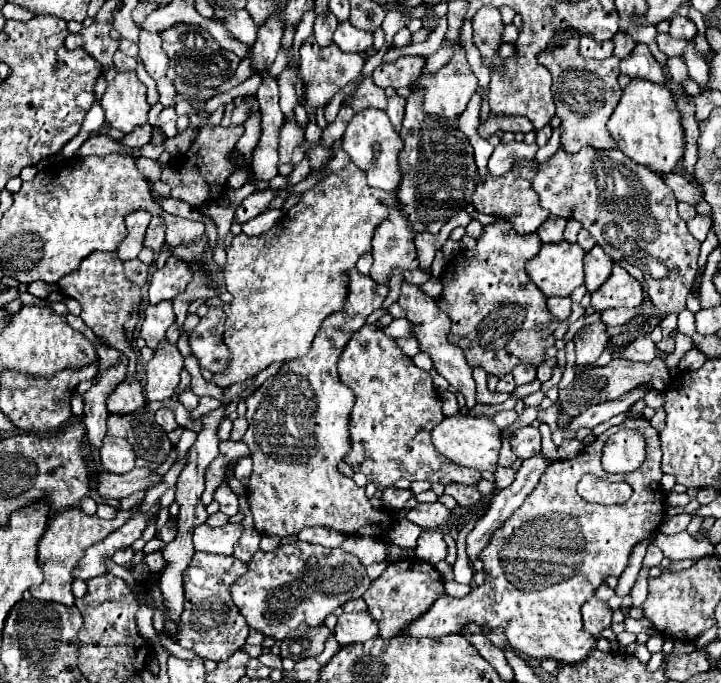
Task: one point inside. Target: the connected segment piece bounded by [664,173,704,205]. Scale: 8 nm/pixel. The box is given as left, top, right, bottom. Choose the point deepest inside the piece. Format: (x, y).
(685, 190)

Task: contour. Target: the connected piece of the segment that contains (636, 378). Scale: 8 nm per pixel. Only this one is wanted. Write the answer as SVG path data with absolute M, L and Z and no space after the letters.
M616 357L604 367L592 367L588 371L584 371L582 375L578 375L566 389L560 391L558 405L570 417L576 417L584 409L588 409L586 403L596 405L596 403L604 403L604 401L610 401L610 399L618 399L620 395L624 395L624 393L628 393L636 387L642 387L642 385L652 385L658 391L664 391L668 387L668 383L670 383L670 373L668 373L662 357L656 357L648 363L638 363L638 361L628 361L624 357Z

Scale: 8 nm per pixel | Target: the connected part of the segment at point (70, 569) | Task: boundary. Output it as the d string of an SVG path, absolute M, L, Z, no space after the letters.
M78 507L76 509L68 509L68 513L54 513L50 517L50 523L44 531L44 535L38 541L38 567L44 573L44 581L38 587L32 587L30 593L34 599L42 599L42 601L56 601L62 605L74 605L74 595L72 595L72 581L74 581L74 569L78 565L78 561L84 557L86 549L96 545L98 541L102 541L104 537L108 537L112 531L120 529L128 519L132 517L132 509L124 509L118 513L116 519L106 521L100 517L90 517L86 513L82 513Z

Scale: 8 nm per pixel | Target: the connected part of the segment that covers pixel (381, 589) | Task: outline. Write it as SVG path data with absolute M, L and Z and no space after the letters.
M408 557L404 561L396 561L396 565L388 565L386 571L372 581L362 599L368 605L368 613L380 627L380 637L392 639L398 637L410 623L420 619L434 605L434 601L444 595L444 581L440 581L440 573L436 573L434 565Z

